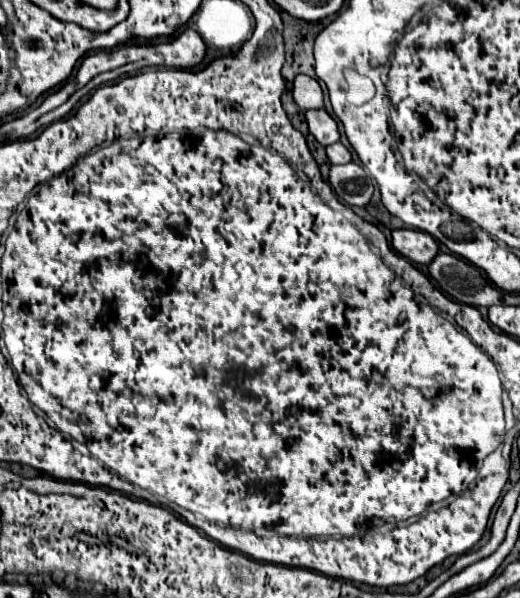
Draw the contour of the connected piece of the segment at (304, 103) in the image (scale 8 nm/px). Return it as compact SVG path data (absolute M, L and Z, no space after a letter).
M297 75L293 81L293 99L295 103L303 109L321 109L323 107L323 91L319 87L319 83L309 77L309 75Z

